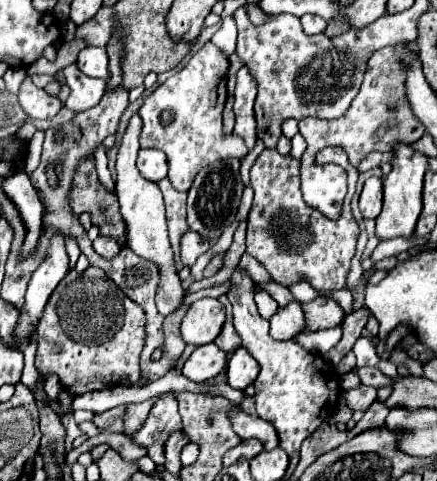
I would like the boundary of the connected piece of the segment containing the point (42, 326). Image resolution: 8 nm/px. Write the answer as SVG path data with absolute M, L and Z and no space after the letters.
M87 267L83 273L73 269L53 291L39 321L35 365L43 375L57 375L71 395L117 385L123 377L135 385L143 341L145 311L123 295L99 267Z

